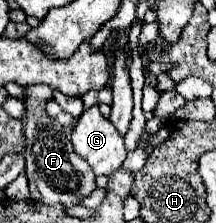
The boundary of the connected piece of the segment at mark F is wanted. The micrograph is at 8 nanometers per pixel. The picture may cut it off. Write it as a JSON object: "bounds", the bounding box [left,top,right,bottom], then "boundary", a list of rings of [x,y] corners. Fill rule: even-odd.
{"bounds":[23,85,95,207],"boundary":[[[27,85],[25,95],[23,95],[23,105],[25,105],[25,151],[23,157],[27,161],[25,175],[29,181],[29,191],[33,201],[43,201],[45,205],[49,203],[61,203],[63,207],[73,207],[77,205],[79,197],[89,195],[95,185],[95,175],[91,173],[87,161],[83,161],[73,145],[71,145],[71,127],[55,125],[51,117],[47,117],[45,107],[53,97],[53,89],[47,85]]]}

